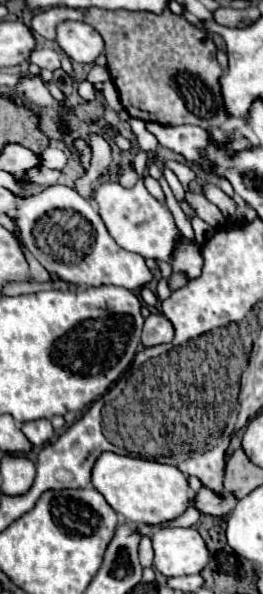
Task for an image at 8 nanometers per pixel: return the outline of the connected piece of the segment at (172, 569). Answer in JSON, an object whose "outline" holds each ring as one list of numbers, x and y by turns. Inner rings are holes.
{"outline":[[160,528,152,534,154,566,164,576,200,574,208,564,208,550,194,528]]}

